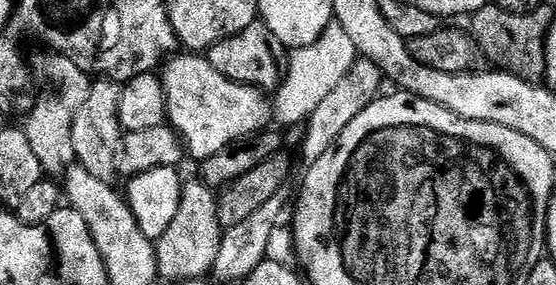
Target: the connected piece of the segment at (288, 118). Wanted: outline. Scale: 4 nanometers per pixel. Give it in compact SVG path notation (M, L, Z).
M331 22L322 37L309 46L290 52L286 79L278 86L273 97L276 122L285 125L304 124L319 107L319 103L341 82L351 67L357 62L357 48L347 36L341 24Z

